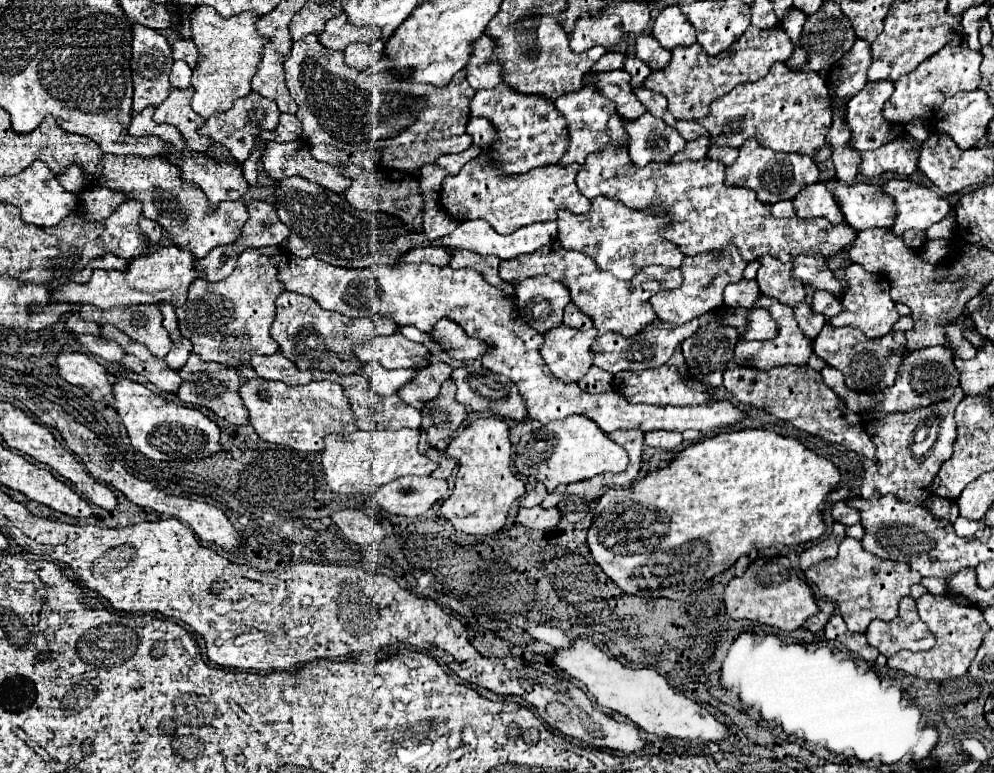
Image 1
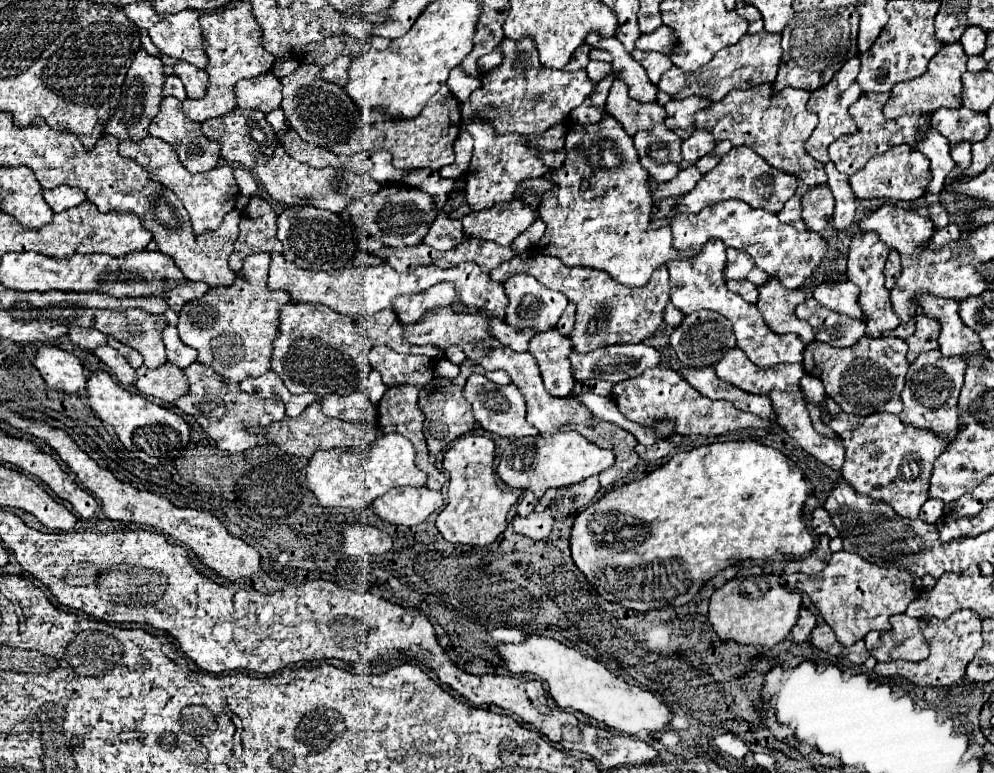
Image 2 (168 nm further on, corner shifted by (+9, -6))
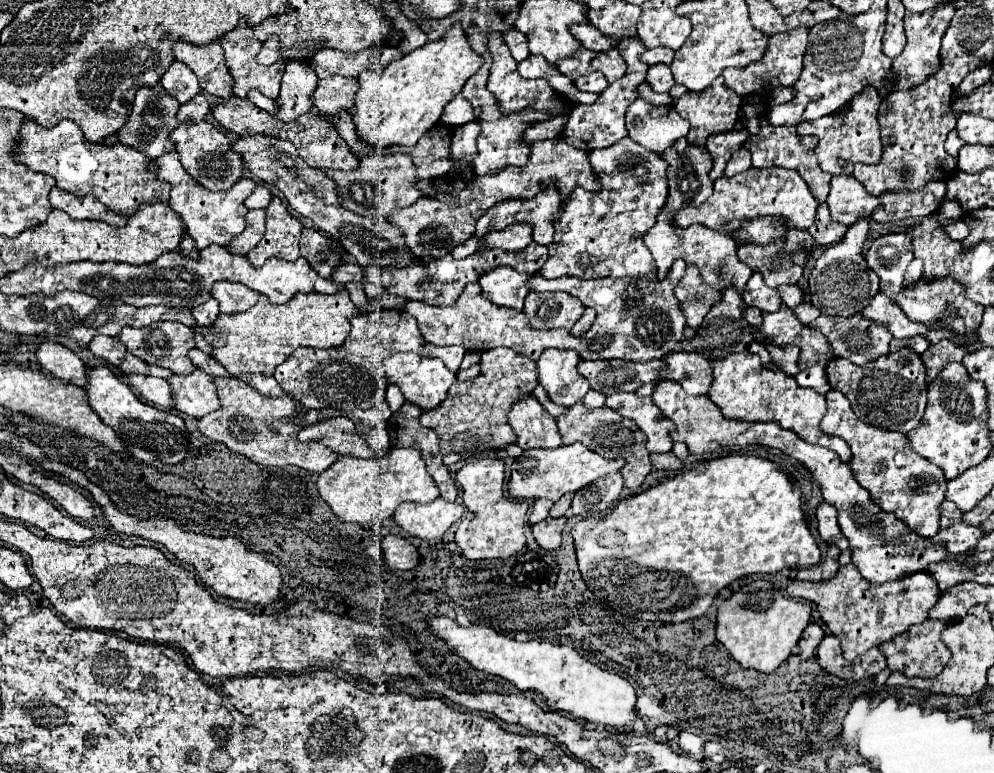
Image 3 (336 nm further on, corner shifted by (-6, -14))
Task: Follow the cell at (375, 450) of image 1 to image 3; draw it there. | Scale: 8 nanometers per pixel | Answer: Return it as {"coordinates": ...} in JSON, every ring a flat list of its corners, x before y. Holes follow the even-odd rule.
{"coordinates":[[390,448,384,458,350,458,340,456,316,482,318,494,332,508,332,512,346,522,374,526,390,518,400,502,432,502,440,496,438,486,426,470,424,458,416,448]]}

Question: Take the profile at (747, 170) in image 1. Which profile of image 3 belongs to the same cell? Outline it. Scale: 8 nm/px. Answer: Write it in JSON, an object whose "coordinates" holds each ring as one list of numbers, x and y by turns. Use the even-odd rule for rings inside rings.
{"coordinates":[[748,168,732,178,718,178,714,182,712,196,700,204,698,208,684,208,674,216,674,224,688,228,690,224,704,224,708,228,720,228,728,226,734,228,734,224,740,224,742,220,758,218,758,216,784,216,788,222,792,222,796,228,806,230,814,222,816,214,816,198,812,196,808,184,794,172,786,168]]}

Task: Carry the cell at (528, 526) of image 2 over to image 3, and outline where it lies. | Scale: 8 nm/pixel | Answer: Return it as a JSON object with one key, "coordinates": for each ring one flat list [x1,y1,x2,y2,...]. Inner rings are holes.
{"coordinates":[[550,516,546,520,534,524,532,526,532,534,534,534,536,544,540,548,544,548,544,550,556,550,556,548,560,548,564,524,566,524,564,518,550,518]]}

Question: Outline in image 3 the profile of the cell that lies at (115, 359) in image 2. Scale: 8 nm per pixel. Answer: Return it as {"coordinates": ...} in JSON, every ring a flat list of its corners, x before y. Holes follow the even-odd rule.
{"coordinates":[[130,372,128,374,128,384,138,390,138,394,142,398,146,398,148,402,162,406,162,408,172,408,172,400,170,400,170,386,166,380,162,378,148,378,148,376,140,376]]}

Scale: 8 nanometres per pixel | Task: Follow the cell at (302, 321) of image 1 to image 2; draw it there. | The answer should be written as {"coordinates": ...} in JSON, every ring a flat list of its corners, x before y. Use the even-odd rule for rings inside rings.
{"coordinates":[[293,302,281,310,281,334,273,342,271,370,279,374,291,394,313,392,317,398,323,398,325,394,347,396,359,390,361,382,371,372,367,352,379,344,405,354,423,354,429,358,441,356,441,348,437,346,415,346,407,342,393,308,377,314,347,316,337,314,325,304]]}

